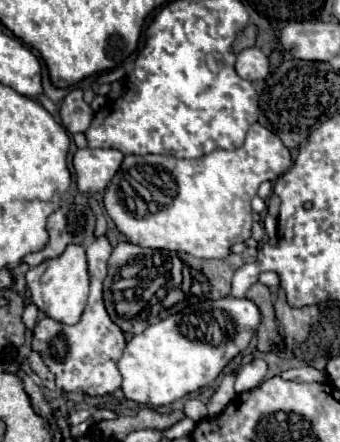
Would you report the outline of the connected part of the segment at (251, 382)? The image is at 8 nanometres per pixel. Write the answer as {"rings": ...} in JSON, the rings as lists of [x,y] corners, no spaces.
{"rings":[[[254,358],[252,362],[244,364],[236,376],[236,384],[234,384],[234,390],[240,394],[240,392],[246,392],[246,390],[252,390],[256,388],[264,378],[266,378],[266,362],[262,358]]]}

